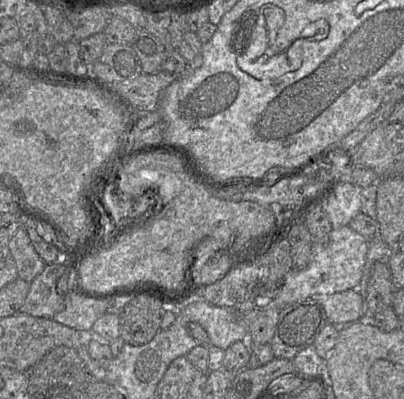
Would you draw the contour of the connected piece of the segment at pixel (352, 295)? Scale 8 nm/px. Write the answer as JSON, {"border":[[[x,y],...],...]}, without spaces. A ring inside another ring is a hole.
{"border":[[[348,289],[333,294],[317,294],[310,298],[323,305],[328,322],[338,327],[367,319],[365,298],[358,289]]]}

